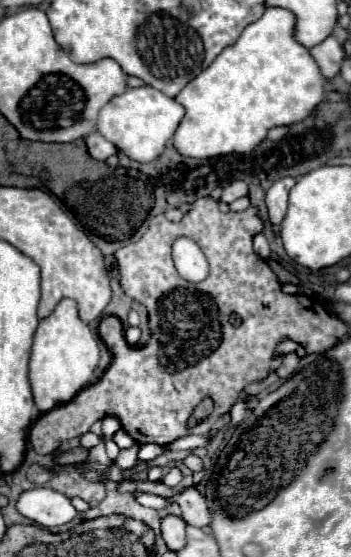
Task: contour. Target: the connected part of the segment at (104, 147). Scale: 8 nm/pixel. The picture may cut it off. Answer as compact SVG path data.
M90 133L86 137L86 145L88 145L88 153L98 161L106 161L110 155L118 153L118 149L110 141L106 141L100 133Z

